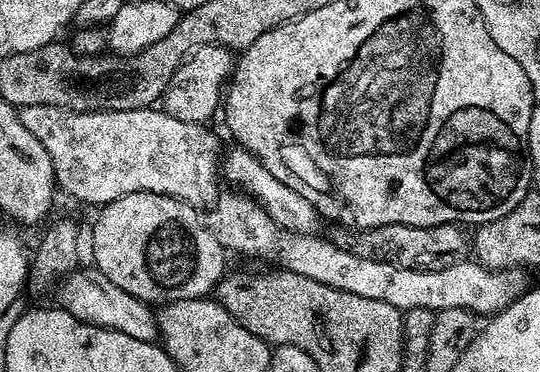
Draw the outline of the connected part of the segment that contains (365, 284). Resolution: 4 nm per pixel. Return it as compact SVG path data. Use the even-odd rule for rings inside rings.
M28 104L20 107L18 113L25 130L29 130L45 150L49 150L56 185L83 204L102 206L134 192L160 192L191 202L196 199L196 192L200 205L211 204L216 199L215 213L211 220L209 216L209 224L228 253L240 252L243 256L276 260L280 269L305 274L305 278L313 278L313 282L325 282L325 286L333 286L349 294L361 294L361 298L377 298L377 302L389 302L389 306L404 310L430 308L437 313L445 308L468 308L476 314L494 314L511 305L507 298L513 298L513 292L521 286L524 273L511 270L511 280L507 278L507 286L511 288L503 290L501 284L501 290L495 294L477 292L477 288L483 288L481 280L487 280L483 274L487 267L471 258L437 270L406 268L357 258L357 254L341 250L328 239L317 240L313 234L292 234L280 228L266 208L252 197L234 191L223 192L219 196L221 172L217 161L221 147L210 127L181 122L181 118L173 118L158 107L66 112L64 108L48 104Z

